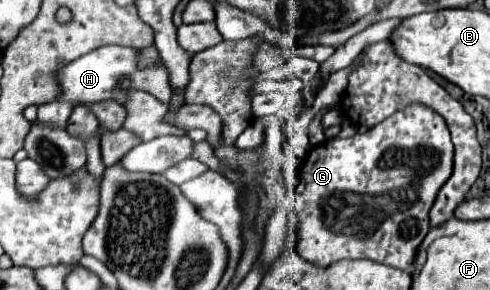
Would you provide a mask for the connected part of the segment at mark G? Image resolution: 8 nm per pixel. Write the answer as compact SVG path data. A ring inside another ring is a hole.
M412 104L406 110L392 114L382 124L376 124L374 128L370 128L364 134L354 134L352 138L332 138L316 148L312 148L302 164L302 170L300 170L300 184L296 188L296 208L294 208L294 214L290 216L290 222L294 222L298 226L298 234L300 234L300 242L296 248L298 254L318 266L328 266L328 264L342 260L342 258L370 258L370 260L382 262L386 266L394 266L394 268L410 272L412 264L414 264L414 254L418 252L418 246L422 244L422 240L426 238L426 234L430 230L428 212L436 200L438 190L444 186L444 182L452 174L452 158L454 158L454 146L452 146L446 122L436 112L432 112L430 108L426 108L422 104Z

